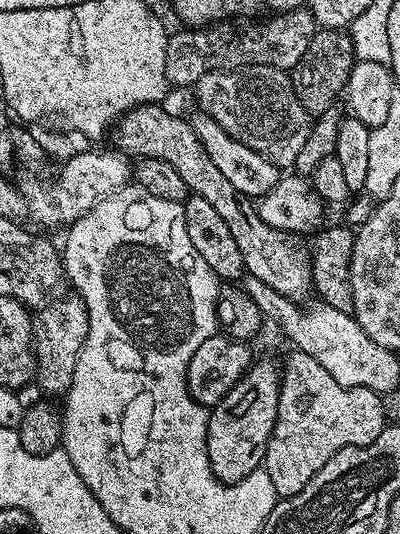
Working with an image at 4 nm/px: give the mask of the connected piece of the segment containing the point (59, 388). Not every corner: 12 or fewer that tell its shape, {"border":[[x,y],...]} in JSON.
{"border":[[54,300],[33,317],[36,384],[69,392],[88,334],[86,303]]}

